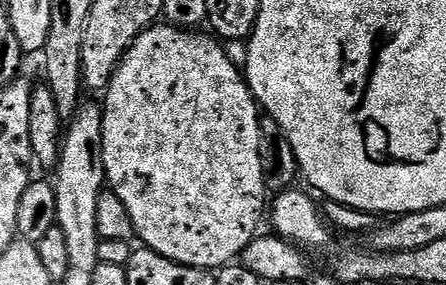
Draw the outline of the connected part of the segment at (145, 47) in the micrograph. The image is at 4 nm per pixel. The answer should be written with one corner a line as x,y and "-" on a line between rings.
152,25
133,41
133,45
119,62
117,70
111,74
111,84
107,86
103,108
103,157
106,186
129,209
129,217
135,226
135,235
143,238
143,247
163,255
169,261
180,263
183,267
222,269
232,261
238,260
245,248
256,238
260,230
259,218
263,215
263,198
269,195
263,180
263,166
259,156
259,137
261,134
261,108
255,102
247,80
231,64
229,56
223,52
224,44
218,38
207,35
195,35
194,30
172,25

